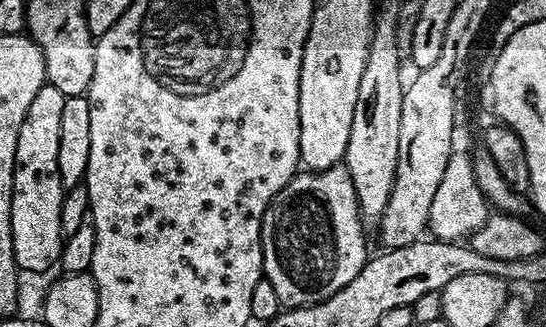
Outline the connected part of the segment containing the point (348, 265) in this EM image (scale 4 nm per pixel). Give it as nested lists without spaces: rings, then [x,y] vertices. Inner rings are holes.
[[[344,165],[294,174],[293,179],[273,197],[261,221],[263,276],[275,288],[275,296],[279,296],[282,307],[313,306],[355,280],[367,261],[365,230],[361,225],[363,219],[357,209],[355,188]]]

